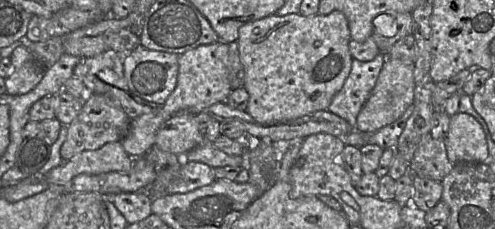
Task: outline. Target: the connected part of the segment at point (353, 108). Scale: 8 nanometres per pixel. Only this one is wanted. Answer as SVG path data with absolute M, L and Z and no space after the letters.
M379 53L373 60L362 62L353 58L352 67L342 89L334 96L328 111L346 120L353 130L356 129L357 117L363 105L376 85L380 72L388 55Z

